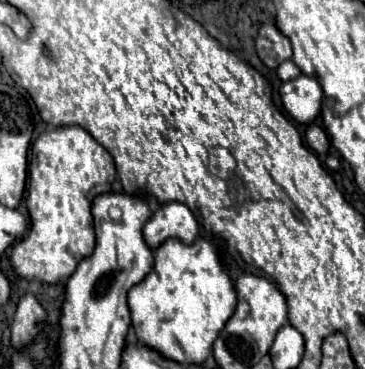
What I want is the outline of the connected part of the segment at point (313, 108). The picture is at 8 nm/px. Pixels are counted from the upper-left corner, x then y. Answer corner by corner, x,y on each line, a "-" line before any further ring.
298,76
296,80
284,82
280,88
282,104
286,112
300,124
310,124
320,112
322,88
316,78

